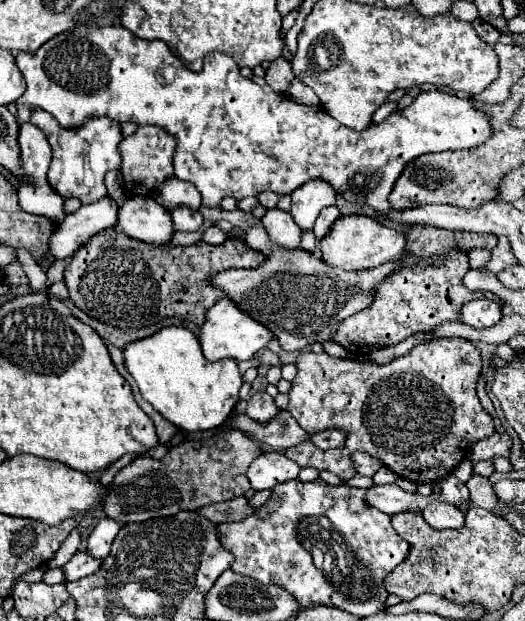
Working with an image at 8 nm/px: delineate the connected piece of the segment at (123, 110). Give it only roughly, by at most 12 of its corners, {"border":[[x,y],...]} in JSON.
{"border":[[122,25],[18,53],[66,129],[90,117],[176,137],[206,207],[322,179],[386,215],[408,161],[492,133],[422,91],[352,131]]}

